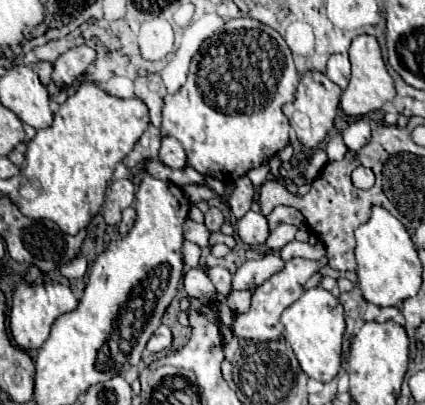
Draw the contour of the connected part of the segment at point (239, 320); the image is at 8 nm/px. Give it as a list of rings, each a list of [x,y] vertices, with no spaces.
[[[294,258],[294,260],[286,262],[286,268],[282,272],[274,274],[274,278],[268,278],[262,286],[258,286],[258,290],[254,290],[250,310],[246,314],[238,314],[234,318],[234,324],[232,324],[234,334],[240,338],[248,338],[248,340],[278,340],[284,332],[284,326],[280,322],[282,310],[288,308],[292,302],[296,302],[302,296],[306,280],[322,268],[318,264],[324,266],[326,260],[322,258],[320,262],[314,262],[314,260],[306,260],[306,258]]]

